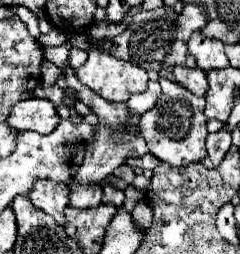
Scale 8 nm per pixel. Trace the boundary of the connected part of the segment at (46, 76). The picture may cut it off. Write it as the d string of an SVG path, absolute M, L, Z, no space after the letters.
M43 60L43 64L41 64L41 82L55 84L59 76L61 76L61 70L57 70L55 64L49 64L49 60Z

